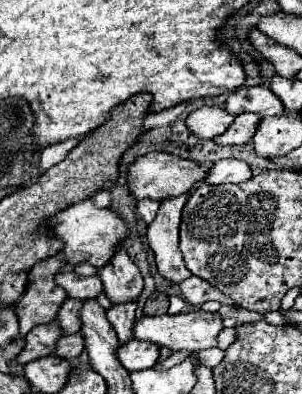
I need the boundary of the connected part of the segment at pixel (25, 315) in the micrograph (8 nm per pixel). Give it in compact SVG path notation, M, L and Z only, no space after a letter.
M60 257L44 259L32 267L28 289L16 303L22 337L26 337L30 329L44 323L52 323L56 319L60 303L64 303L64 299L68 297L66 291L54 283L56 273L60 273L64 267L64 259Z

